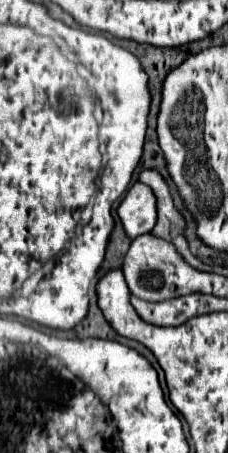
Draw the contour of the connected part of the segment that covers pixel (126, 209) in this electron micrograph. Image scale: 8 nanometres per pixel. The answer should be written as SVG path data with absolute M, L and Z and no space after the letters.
M135 182L123 198L117 214L129 238L151 232L157 222L157 198L153 190L143 182Z

